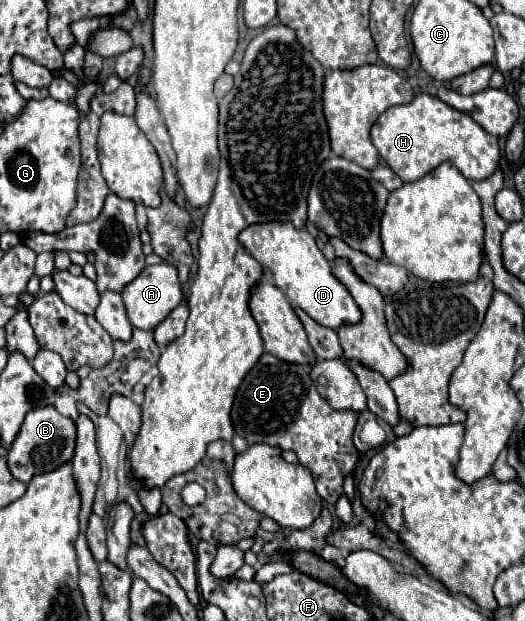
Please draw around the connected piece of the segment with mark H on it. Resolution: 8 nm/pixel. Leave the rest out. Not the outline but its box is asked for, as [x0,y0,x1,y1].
[370,94,500,182]

